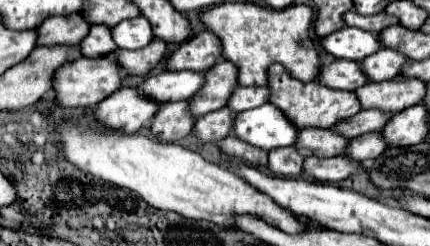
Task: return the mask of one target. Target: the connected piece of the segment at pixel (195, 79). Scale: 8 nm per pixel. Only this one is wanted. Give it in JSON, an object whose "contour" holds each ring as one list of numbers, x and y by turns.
{"contour":[[164,71,160,75,148,77,138,89,158,103,168,103,192,99,202,87,204,87,202,71]]}

